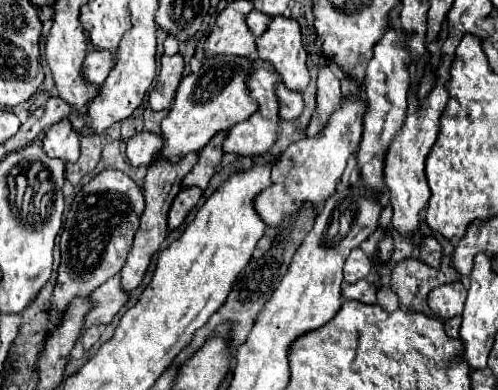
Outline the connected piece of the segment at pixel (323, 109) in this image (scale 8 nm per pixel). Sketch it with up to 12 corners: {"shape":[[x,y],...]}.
{"shape":[[319,67],[317,105],[307,135],[317,135],[341,103],[339,77]]}

